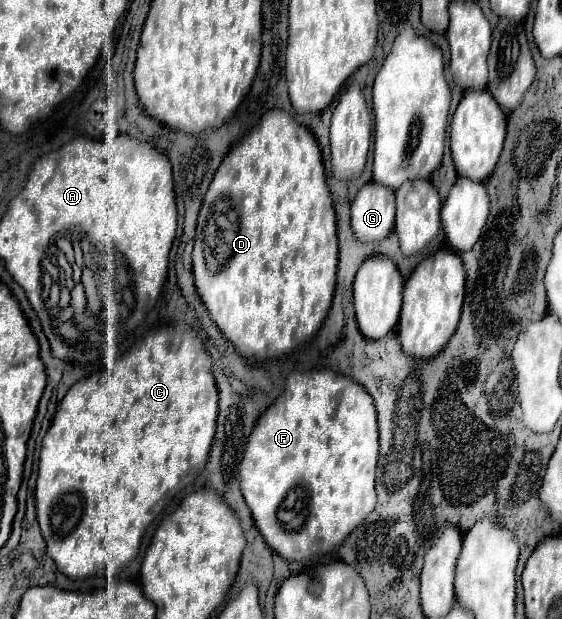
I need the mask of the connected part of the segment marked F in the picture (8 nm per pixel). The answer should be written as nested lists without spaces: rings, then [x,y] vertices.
[[[291,372],[283,392],[259,416],[241,460],[239,484],[265,542],[285,560],[307,560],[337,548],[373,510],[379,456],[377,412],[373,398],[353,378],[325,372]]]

